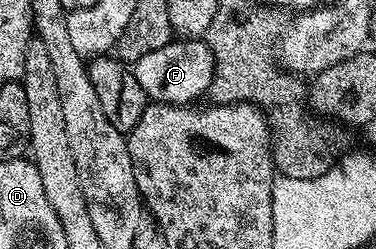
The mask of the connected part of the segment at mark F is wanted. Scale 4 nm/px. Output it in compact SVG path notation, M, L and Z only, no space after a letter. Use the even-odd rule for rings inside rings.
M176 38L172 43L162 46L162 50L150 50L150 54L138 58L138 62L131 65L131 69L134 78L138 78L138 86L146 90L149 101L188 106L207 93L216 73L216 63L203 39Z

